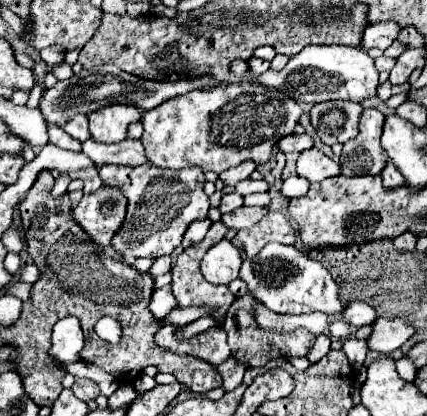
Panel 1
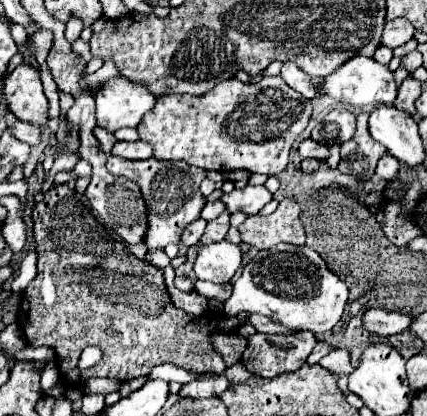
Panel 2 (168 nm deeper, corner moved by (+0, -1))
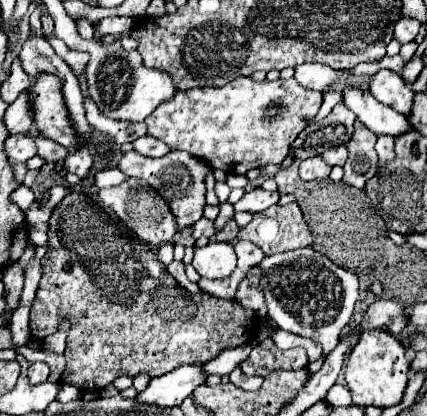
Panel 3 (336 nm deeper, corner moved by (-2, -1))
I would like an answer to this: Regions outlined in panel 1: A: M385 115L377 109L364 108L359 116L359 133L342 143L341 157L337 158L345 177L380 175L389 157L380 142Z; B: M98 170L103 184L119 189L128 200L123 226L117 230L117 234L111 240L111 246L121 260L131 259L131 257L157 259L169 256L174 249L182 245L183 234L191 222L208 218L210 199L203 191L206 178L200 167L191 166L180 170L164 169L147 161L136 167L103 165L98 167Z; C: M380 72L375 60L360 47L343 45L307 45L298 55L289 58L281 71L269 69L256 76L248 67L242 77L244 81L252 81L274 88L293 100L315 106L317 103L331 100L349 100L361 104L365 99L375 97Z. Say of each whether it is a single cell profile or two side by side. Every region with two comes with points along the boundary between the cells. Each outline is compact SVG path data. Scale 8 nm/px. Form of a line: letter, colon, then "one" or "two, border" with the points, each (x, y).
A: one
B: one
C: one

